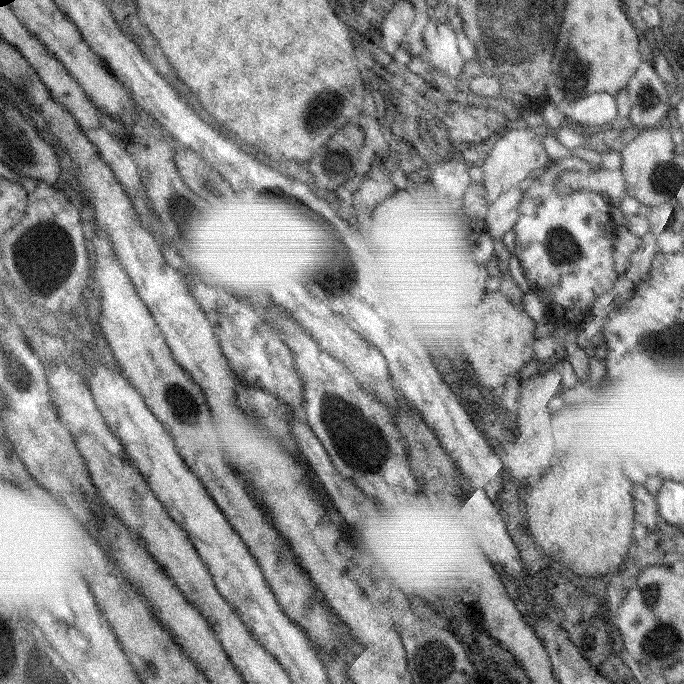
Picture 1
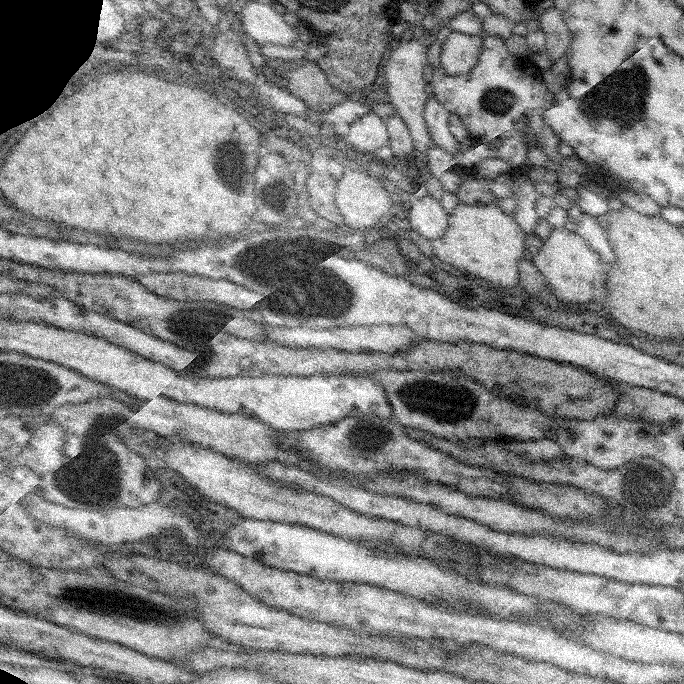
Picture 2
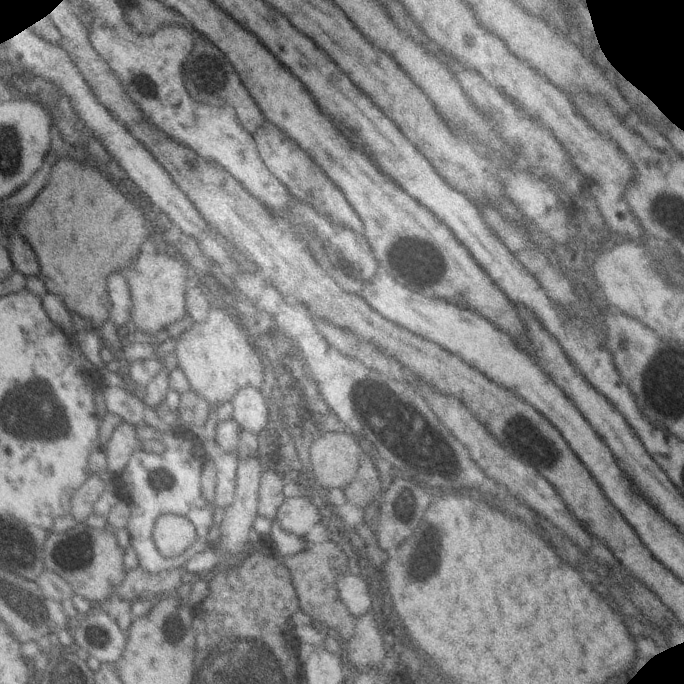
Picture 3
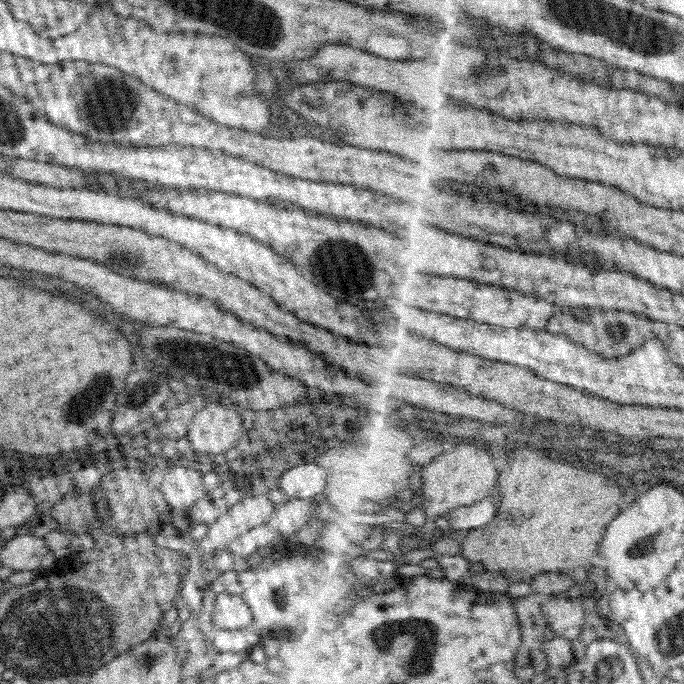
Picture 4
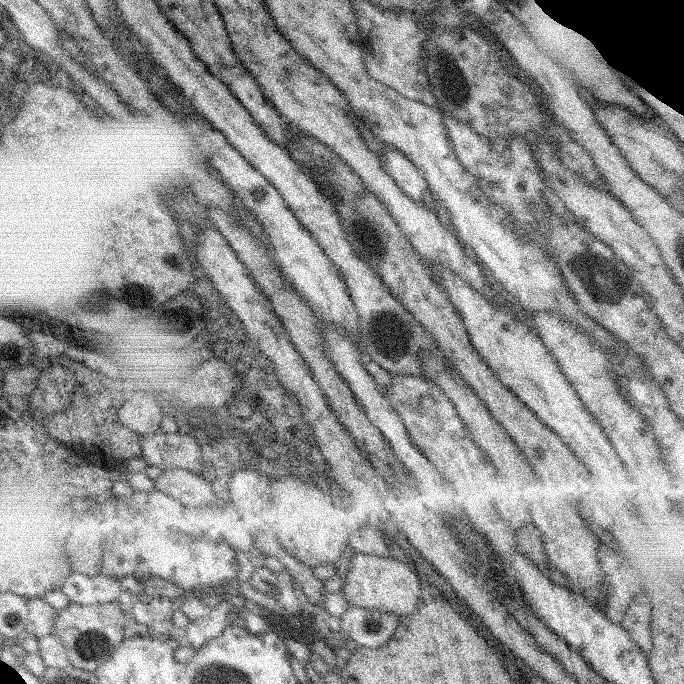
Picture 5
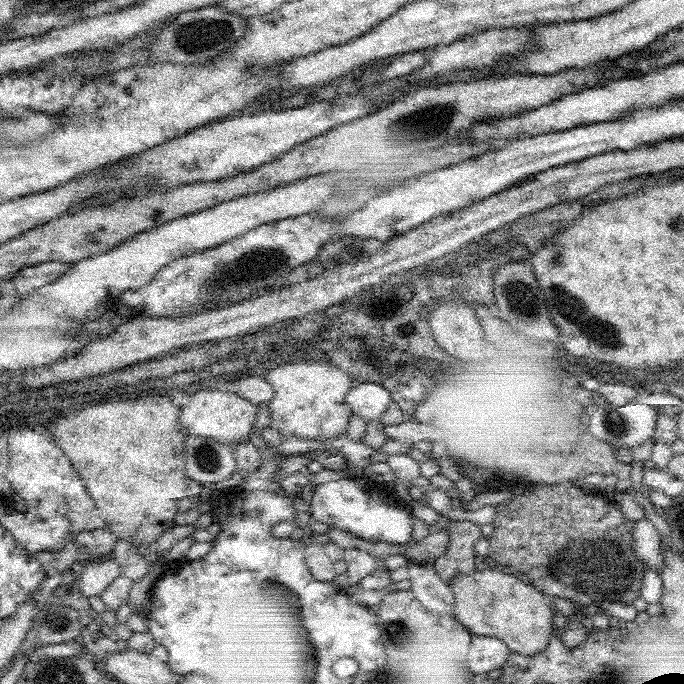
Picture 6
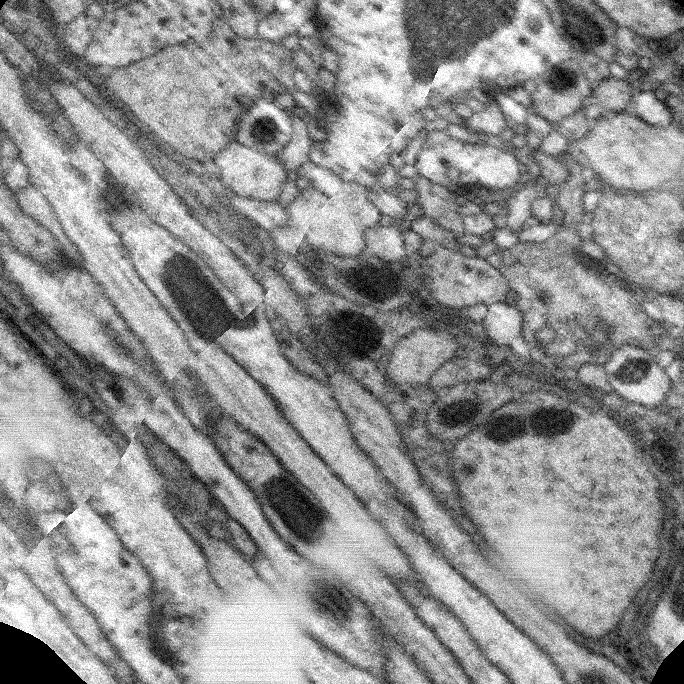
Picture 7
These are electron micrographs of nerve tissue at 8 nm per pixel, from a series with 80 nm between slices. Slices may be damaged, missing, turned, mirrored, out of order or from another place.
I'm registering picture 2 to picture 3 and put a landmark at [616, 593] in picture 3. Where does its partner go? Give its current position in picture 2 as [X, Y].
[51, 240]

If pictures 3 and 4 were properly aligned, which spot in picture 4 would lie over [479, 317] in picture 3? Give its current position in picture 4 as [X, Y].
[262, 239]

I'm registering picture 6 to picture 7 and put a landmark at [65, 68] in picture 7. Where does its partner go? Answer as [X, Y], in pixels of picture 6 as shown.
[0, 406]

